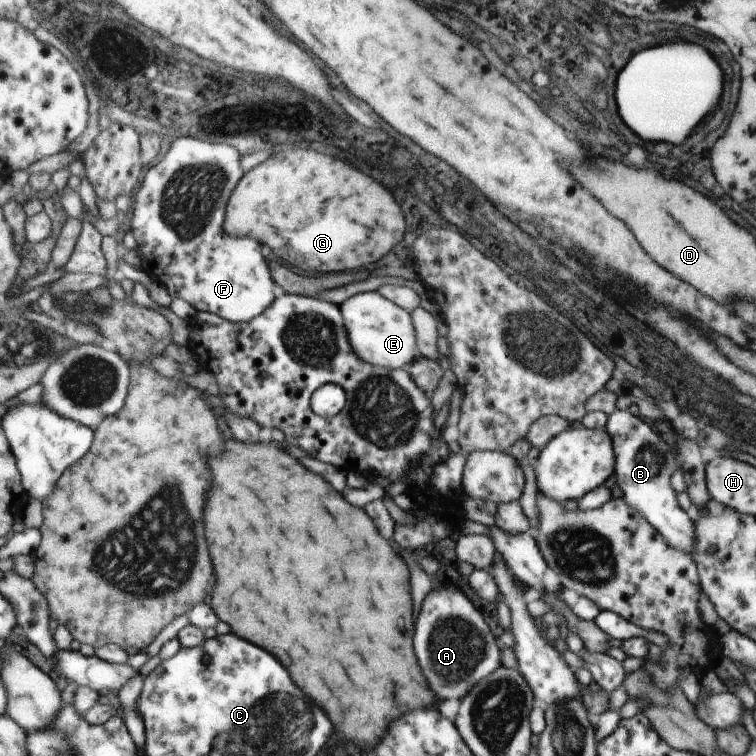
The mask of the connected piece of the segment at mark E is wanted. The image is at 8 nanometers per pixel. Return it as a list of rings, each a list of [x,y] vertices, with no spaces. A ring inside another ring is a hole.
[[[378,291],[359,293],[340,305],[349,344],[370,365],[386,369],[404,369],[416,362],[417,330],[408,311],[390,302]]]

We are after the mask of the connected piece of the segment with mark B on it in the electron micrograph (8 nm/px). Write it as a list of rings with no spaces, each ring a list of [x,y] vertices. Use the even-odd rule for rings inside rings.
[[[628,409],[615,410],[607,416],[606,432],[612,436],[616,452],[616,483],[622,491],[624,503],[644,516],[657,531],[664,536],[669,546],[678,548],[693,556],[696,549],[696,524],[692,513],[686,512],[676,502],[676,492],[670,486],[672,470],[676,468],[676,458],[672,460],[672,448],[662,436],[656,434],[640,416],[630,414]]]

